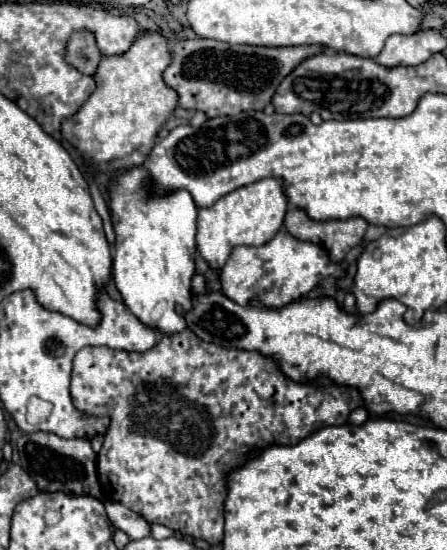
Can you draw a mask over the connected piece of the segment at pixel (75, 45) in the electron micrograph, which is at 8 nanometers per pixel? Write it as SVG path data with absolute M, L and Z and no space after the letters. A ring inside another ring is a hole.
M75 31L69 37L65 47L65 61L81 71L83 75L95 75L99 61L103 59L101 51L97 51L97 43L91 31Z

